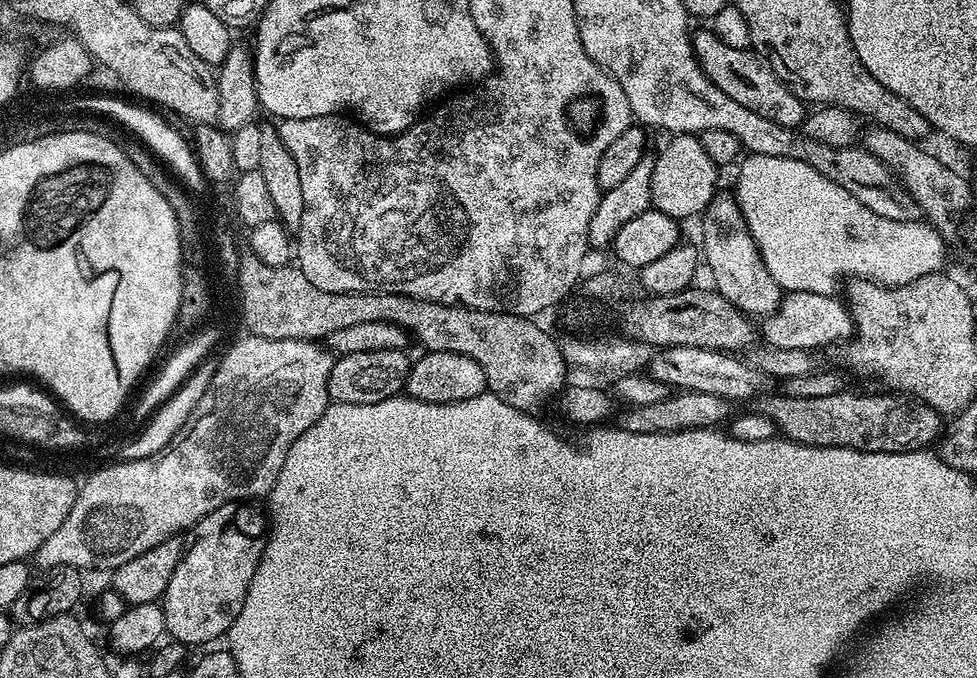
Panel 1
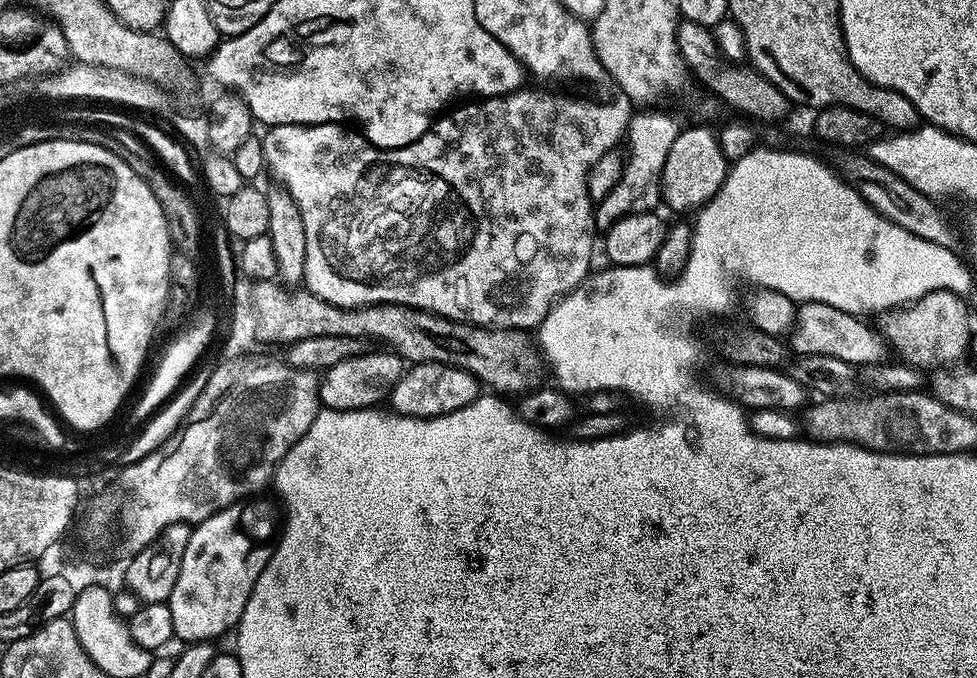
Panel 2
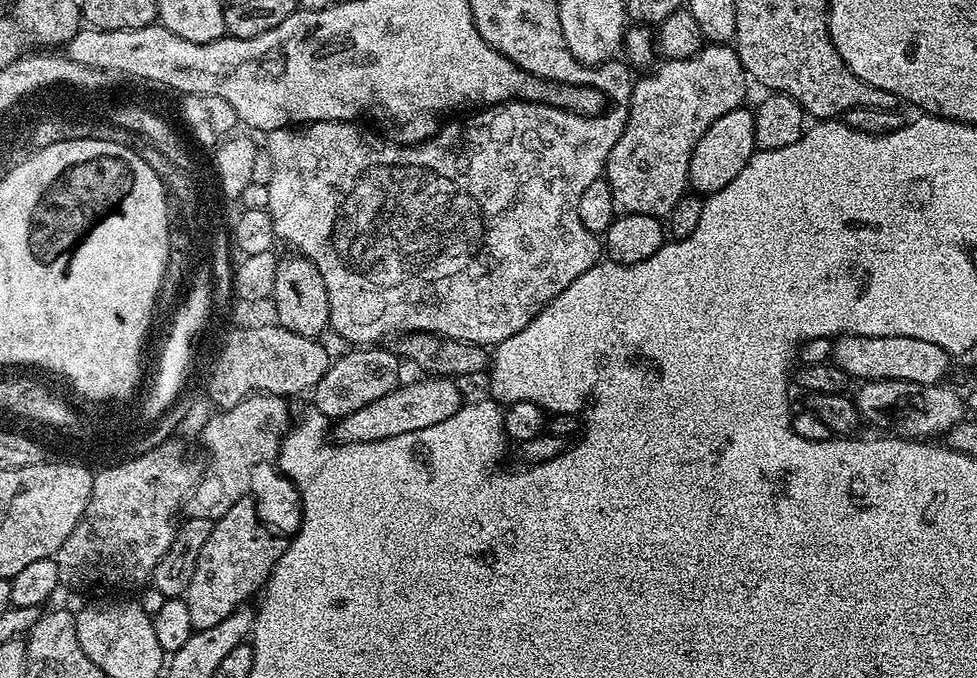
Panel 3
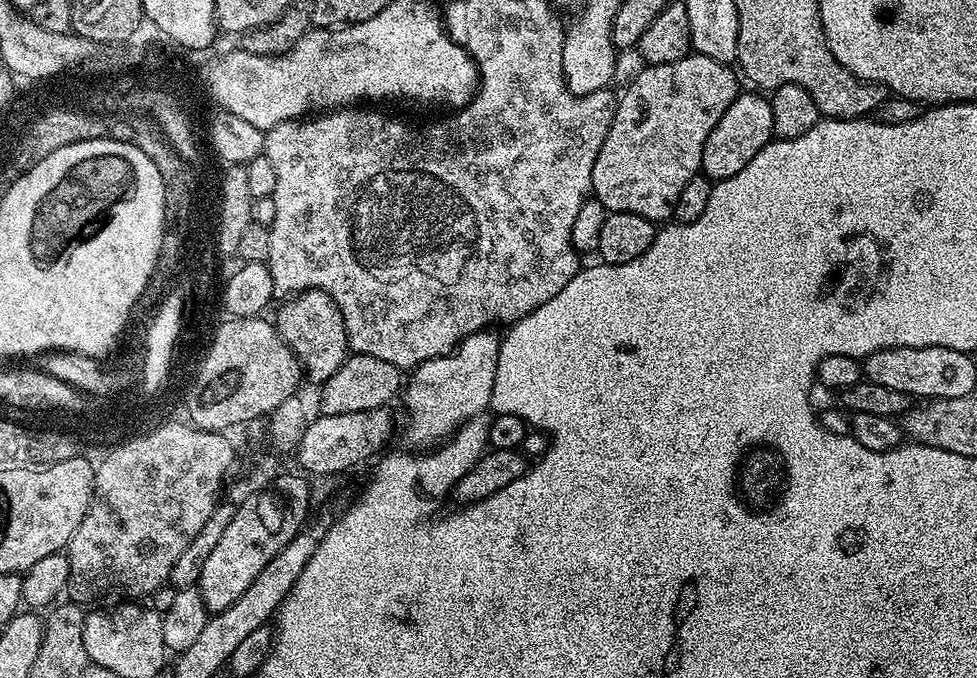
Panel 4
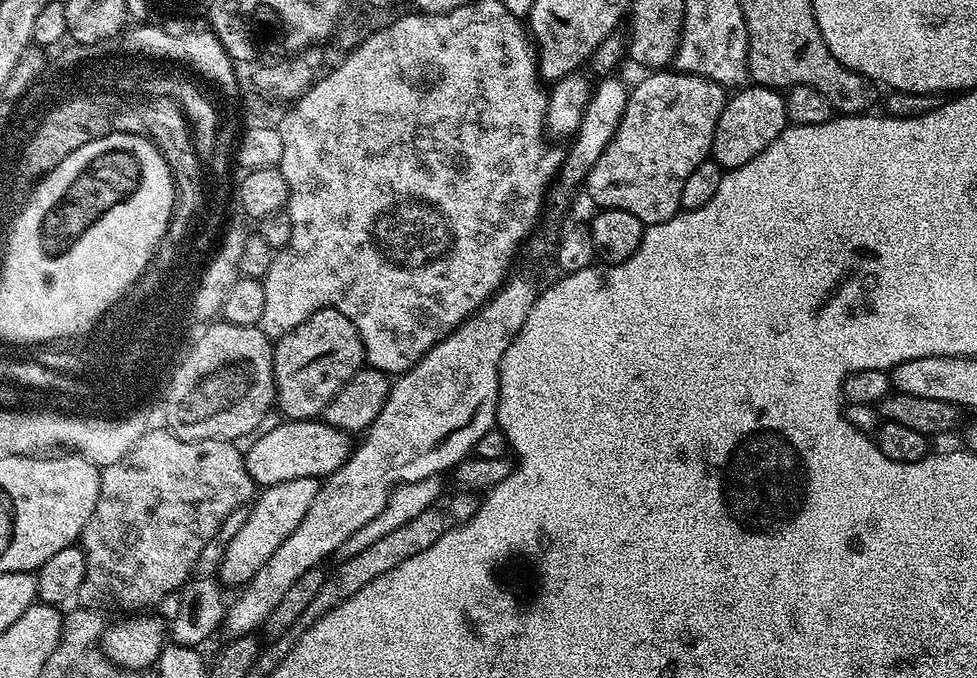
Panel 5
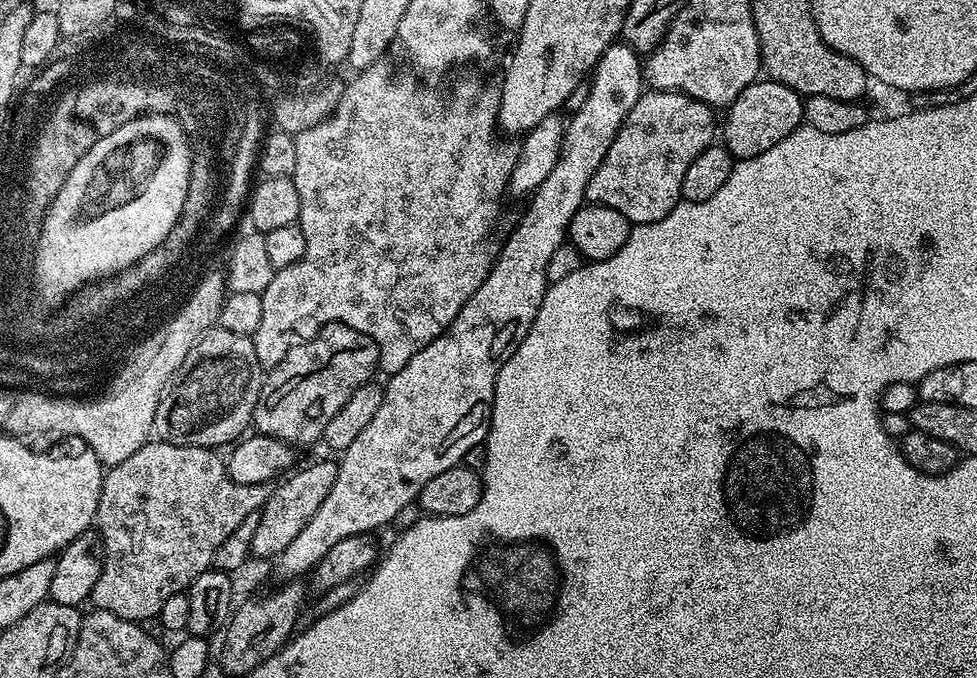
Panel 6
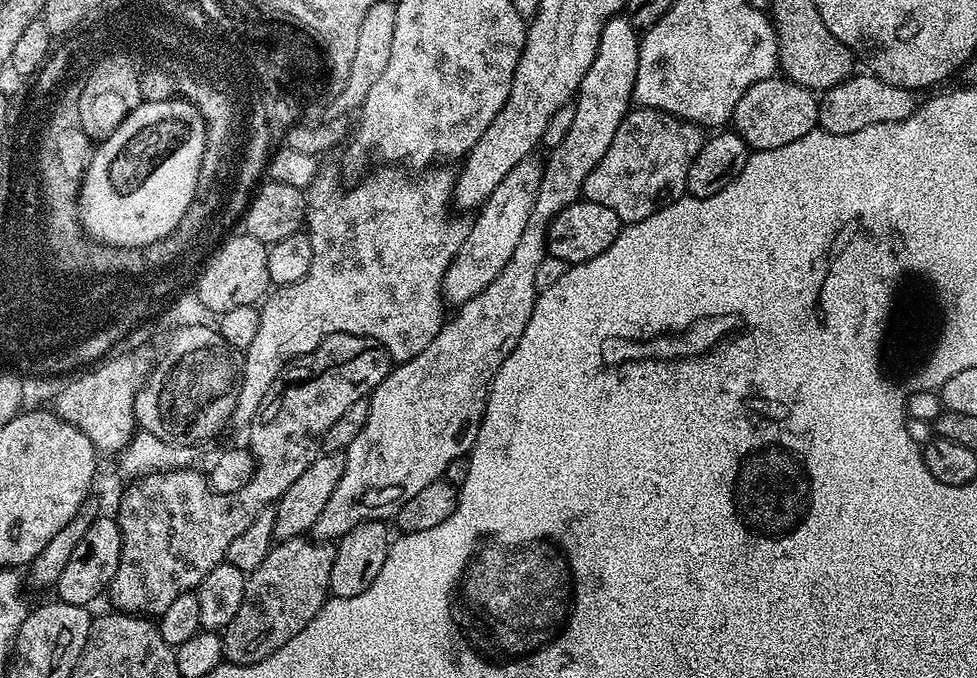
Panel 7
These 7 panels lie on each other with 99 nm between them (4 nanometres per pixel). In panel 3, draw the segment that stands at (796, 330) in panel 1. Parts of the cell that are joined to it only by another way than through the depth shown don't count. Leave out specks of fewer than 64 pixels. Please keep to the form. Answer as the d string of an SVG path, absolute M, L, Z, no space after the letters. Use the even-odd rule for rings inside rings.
M845 336L835 341L832 356L835 367L841 368L850 378L866 380L905 380L919 384L939 384L948 372L950 357L942 346L922 338L905 336ZM837 343L837 344L836 344Z

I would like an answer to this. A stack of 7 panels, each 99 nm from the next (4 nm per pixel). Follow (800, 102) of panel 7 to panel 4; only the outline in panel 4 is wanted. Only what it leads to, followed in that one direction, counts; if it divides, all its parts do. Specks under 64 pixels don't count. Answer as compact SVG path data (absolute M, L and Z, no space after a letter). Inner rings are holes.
M744 90L737 95L735 102L726 110L726 114L718 118L718 126L710 130L706 146L702 146L700 172L713 182L734 178L734 174L738 174L738 170L742 170L742 166L746 166L746 162L750 162L750 158L754 158L754 154L758 154L758 150L765 148L768 141L773 139L772 101L767 95L752 92Z

